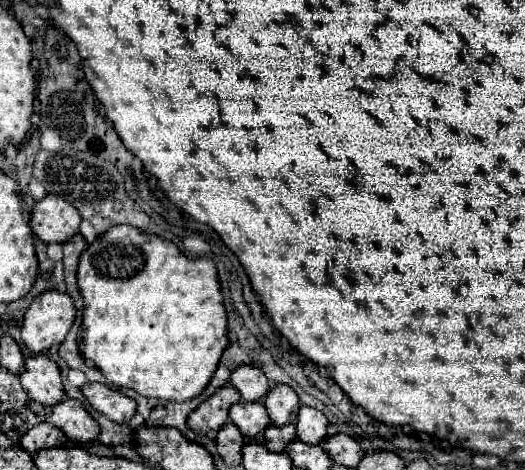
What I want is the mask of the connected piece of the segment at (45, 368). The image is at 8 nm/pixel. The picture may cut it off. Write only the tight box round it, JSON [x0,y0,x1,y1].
[18,355,64,407]

